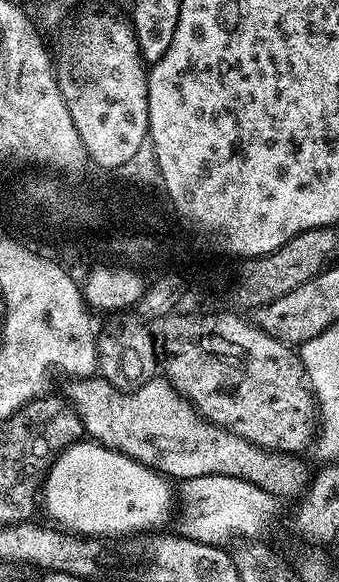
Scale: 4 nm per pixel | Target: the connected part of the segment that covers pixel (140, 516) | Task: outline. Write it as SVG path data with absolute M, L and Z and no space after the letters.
M81 439L71 442L52 458L42 478L42 509L48 512L49 522L55 523L61 530L72 535L105 539L144 535L167 526L164 524L172 513L171 484L173 485L173 482L159 469L144 465L133 457L100 444L99 441Z

